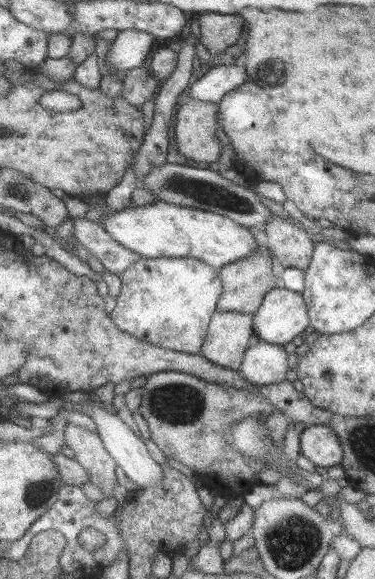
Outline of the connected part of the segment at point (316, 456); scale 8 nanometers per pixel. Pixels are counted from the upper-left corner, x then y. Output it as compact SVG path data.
M326 425L304 426L299 436L300 450L320 471L342 463L342 443Z

